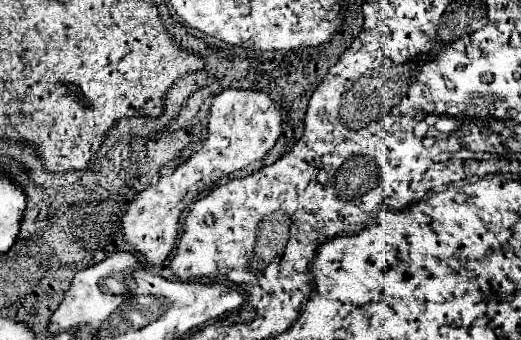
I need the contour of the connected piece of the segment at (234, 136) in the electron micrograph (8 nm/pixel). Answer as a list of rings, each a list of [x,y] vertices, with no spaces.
[[[228,89],[215,96],[202,148],[188,162],[178,166],[170,176],[162,176],[158,184],[152,184],[144,192],[140,192],[122,218],[124,236],[134,246],[138,256],[144,256],[144,262],[150,266],[162,264],[178,240],[178,222],[186,206],[190,206],[196,196],[210,192],[220,178],[260,160],[276,144],[280,134],[282,118],[268,94],[249,89]]]

